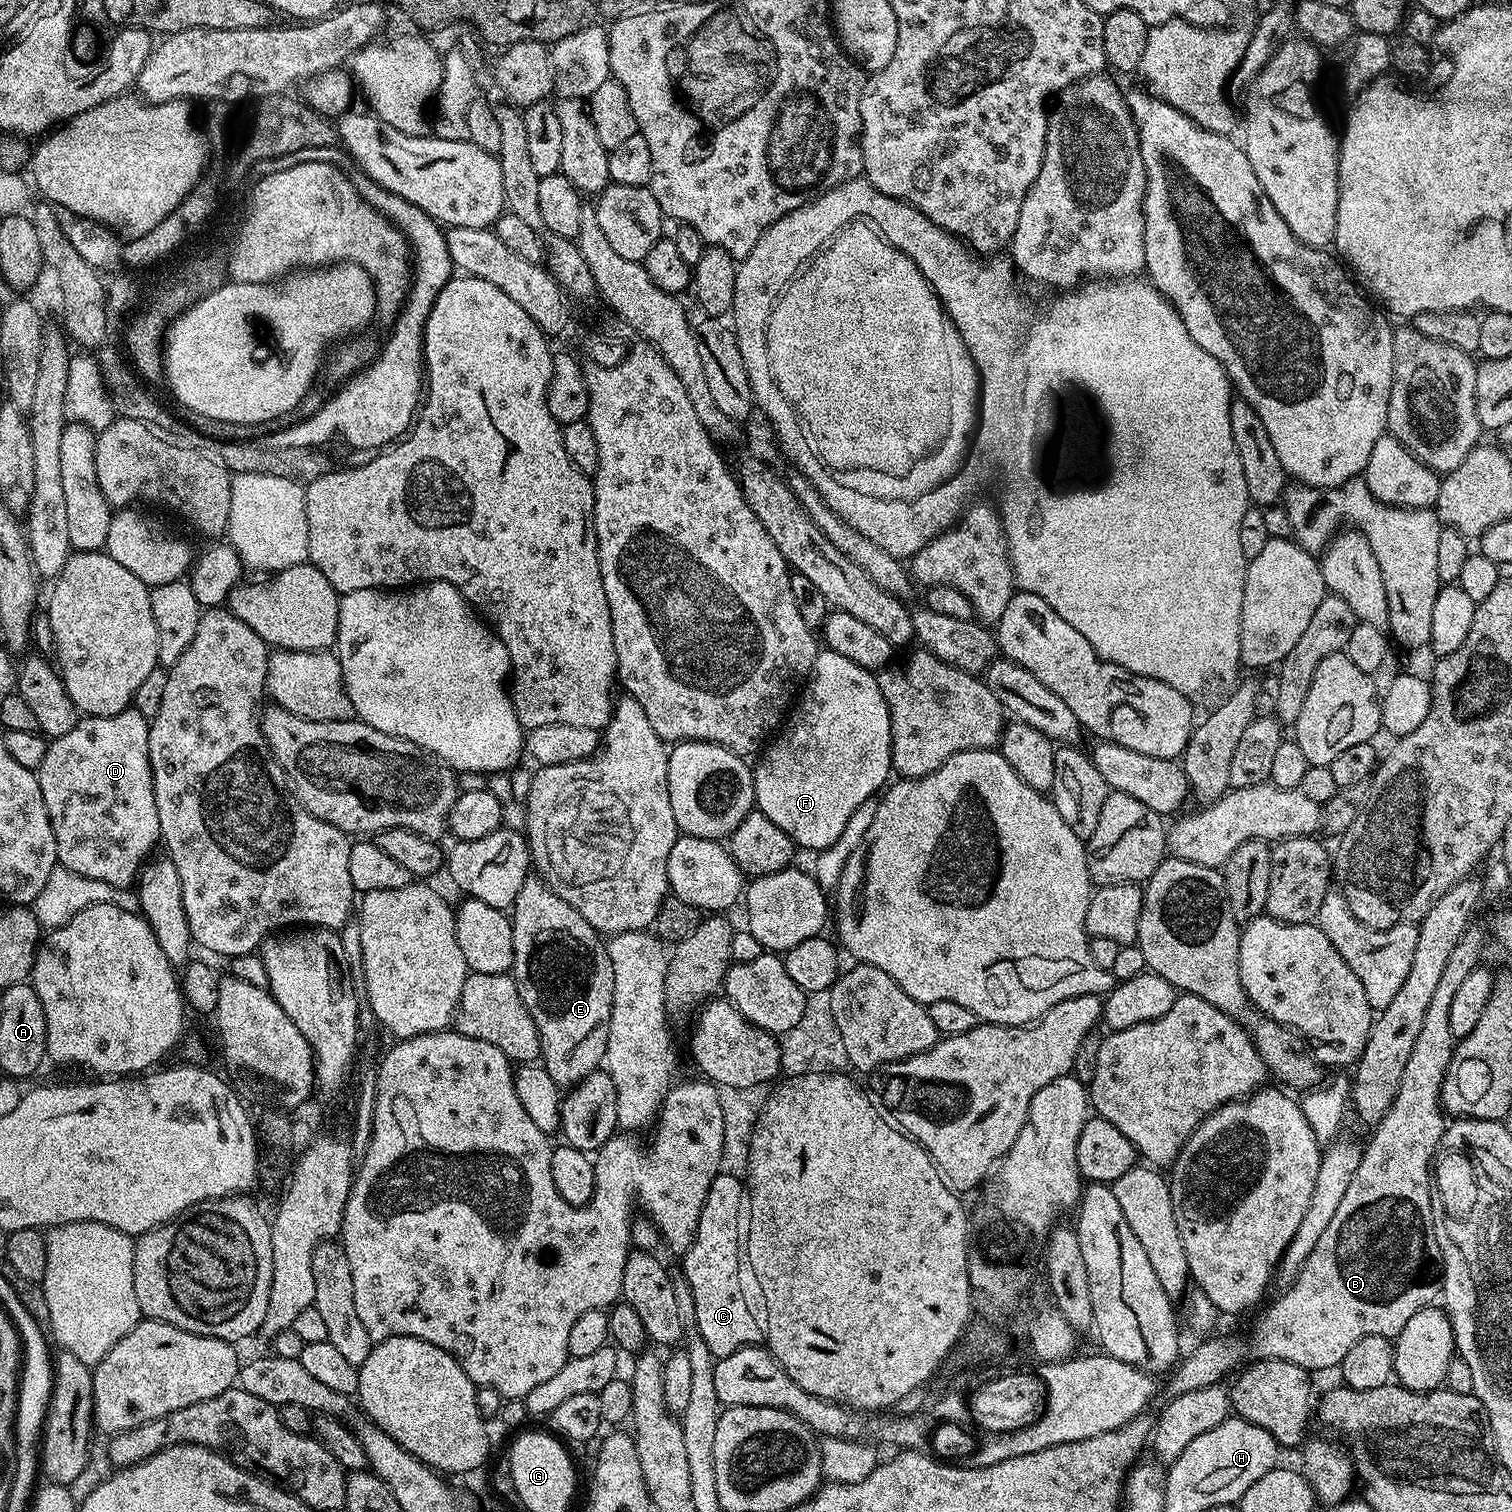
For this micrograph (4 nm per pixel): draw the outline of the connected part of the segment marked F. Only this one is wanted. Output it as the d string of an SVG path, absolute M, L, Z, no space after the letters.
M827 650L817 651L812 668L807 674L806 683L803 685L802 691L799 693L798 699L795 701L794 707L787 717L786 723L779 729L775 739L763 749L760 758L761 760L757 764L754 764L754 771L752 773L754 794L756 795L755 807L758 811L766 814L766 818L770 818L770 822L774 822L774 826L778 826L778 830L782 830L787 834L792 839L793 844L799 846L801 849L814 848L813 850L821 850L832 846L832 843L842 834L842 830L846 829L846 824L850 821L851 815L864 802L873 799L889 783L890 777L893 775L890 710L886 706L886 698L882 698L882 690L880 689L880 681L877 673L871 668L858 666L858 662L850 662L850 658L842 658L842 654L838 654L837 652L829 652Z

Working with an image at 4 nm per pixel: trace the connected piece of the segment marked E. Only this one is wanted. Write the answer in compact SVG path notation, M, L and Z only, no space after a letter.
M535 874L524 880L512 907L511 921L515 952L511 973L522 1002L534 1018L542 1066L561 1089L575 1087L599 1069L607 1048L614 990L614 970L607 945L596 928L590 926L564 899L558 898Z

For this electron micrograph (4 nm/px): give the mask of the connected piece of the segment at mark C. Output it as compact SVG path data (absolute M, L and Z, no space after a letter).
M724 1171L716 1175L714 1182L710 1182L710 1194L706 1198L706 1206L702 1208L702 1218L699 1219L696 1238L690 1250L683 1253L684 1272L683 1279L688 1281L688 1288L694 1298L696 1311L695 1331L710 1350L713 1358L729 1356L743 1348L759 1345L765 1339L766 1332L756 1321L754 1313L748 1309L748 1300L744 1297L744 1284L740 1281L740 1264L742 1268L742 1220L740 1224L740 1211L746 1208L746 1184L739 1176L731 1176Z

